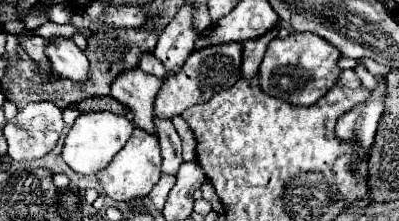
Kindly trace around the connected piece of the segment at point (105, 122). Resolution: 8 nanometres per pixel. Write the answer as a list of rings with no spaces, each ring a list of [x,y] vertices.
[[[82,113],[76,119],[76,123],[70,127],[70,131],[64,139],[62,157],[68,163],[68,167],[74,169],[76,173],[82,173],[82,175],[98,173],[126,145],[132,131],[134,131],[134,125],[124,115],[116,115],[116,113]]]

